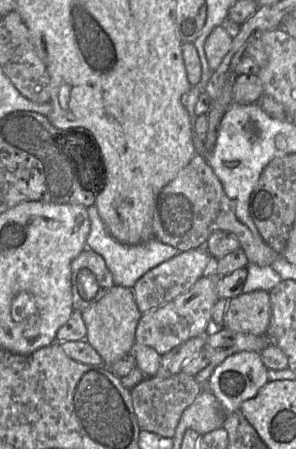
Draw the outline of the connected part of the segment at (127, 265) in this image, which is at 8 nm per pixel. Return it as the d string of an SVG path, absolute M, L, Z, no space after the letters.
M95 204L87 207L87 213L90 219L90 232L86 246L103 257L107 268L112 273L115 285L132 289L146 272L176 256L179 252L176 248L156 239L150 239L137 245L122 244L109 234Z

